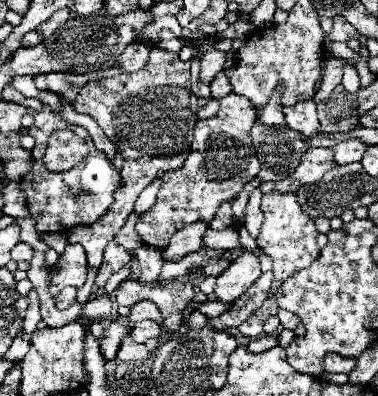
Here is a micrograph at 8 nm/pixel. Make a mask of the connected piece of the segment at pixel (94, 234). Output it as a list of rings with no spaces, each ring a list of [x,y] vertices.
[[[151,47],[147,65],[129,75],[117,75],[113,79],[89,81],[79,93],[77,101],[71,107],[77,113],[93,117],[105,135],[119,147],[127,145],[129,165],[121,169],[121,189],[117,189],[113,207],[93,225],[79,225],[73,231],[67,231],[69,243],[79,243],[87,251],[89,271],[85,285],[77,291],[77,303],[83,307],[89,301],[89,293],[95,281],[95,275],[103,261],[105,245],[117,235],[125,225],[127,217],[133,213],[133,203],[137,195],[171,169],[183,167],[193,143],[193,127],[197,123],[197,109],[203,107],[207,99],[195,97],[189,83],[189,63],[183,63],[177,53],[165,51],[161,47]]]

